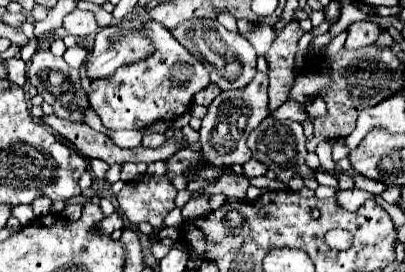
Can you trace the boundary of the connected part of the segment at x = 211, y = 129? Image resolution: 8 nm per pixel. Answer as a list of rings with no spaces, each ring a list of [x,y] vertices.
[[[258,71],[258,75],[248,83],[248,87],[242,89],[232,89],[232,91],[222,91],[210,105],[208,113],[202,119],[200,127],[200,139],[198,143],[202,145],[200,157],[202,163],[188,167],[184,173],[186,177],[192,173],[200,173],[206,167],[222,167],[222,165],[242,165],[252,159],[252,151],[246,145],[248,135],[270,115],[268,109],[268,77]]]

